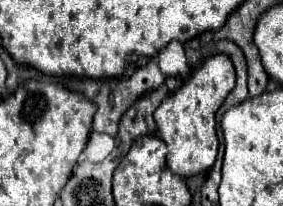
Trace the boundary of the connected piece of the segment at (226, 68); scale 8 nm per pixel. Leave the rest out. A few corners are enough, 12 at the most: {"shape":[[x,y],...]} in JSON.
{"shape":[[222,53],[154,111],[168,167],[204,173],[218,153],[216,111],[234,89]]}

